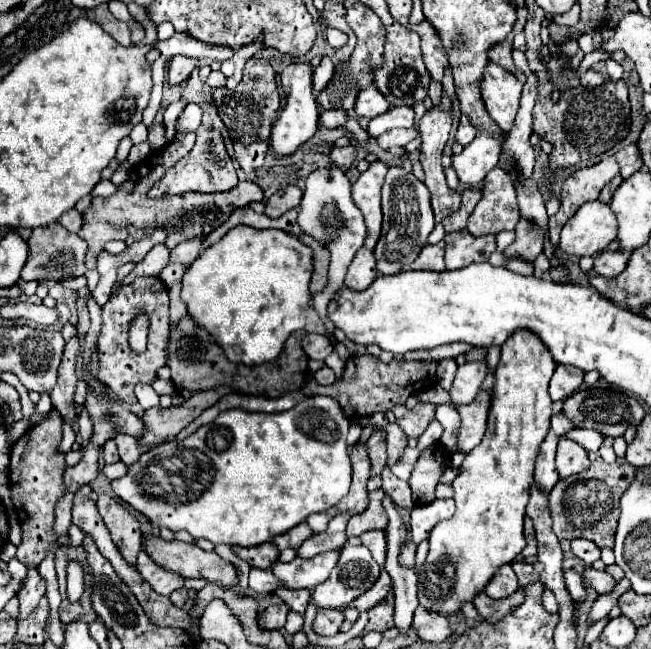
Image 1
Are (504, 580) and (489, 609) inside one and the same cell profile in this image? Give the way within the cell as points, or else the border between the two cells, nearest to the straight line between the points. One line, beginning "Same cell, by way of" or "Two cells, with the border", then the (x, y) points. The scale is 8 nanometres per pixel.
Two cells, with the border (485, 591), (485, 593), (490, 598), (493, 598), (494, 600), (503, 600), (509, 598), (512, 594), (515, 594), (519, 590), (519, 588)

